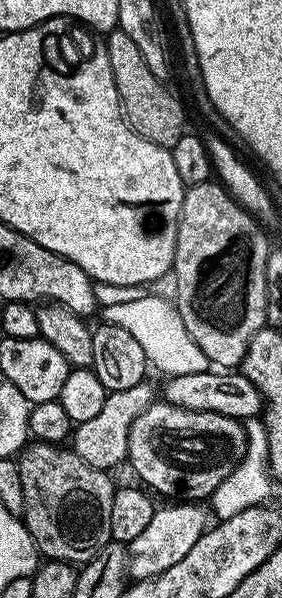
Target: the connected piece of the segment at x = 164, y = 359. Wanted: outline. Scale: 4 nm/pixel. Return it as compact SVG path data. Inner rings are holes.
M155 294L133 296L130 300L121 300L118 304L103 308L100 309L100 319L111 326L123 326L123 330L127 330L127 334L131 334L131 338L135 338L135 342L142 347L146 363L161 372L160 375L176 376L179 368L189 373L210 371L209 359L187 334L182 316L172 299L167 300Z

